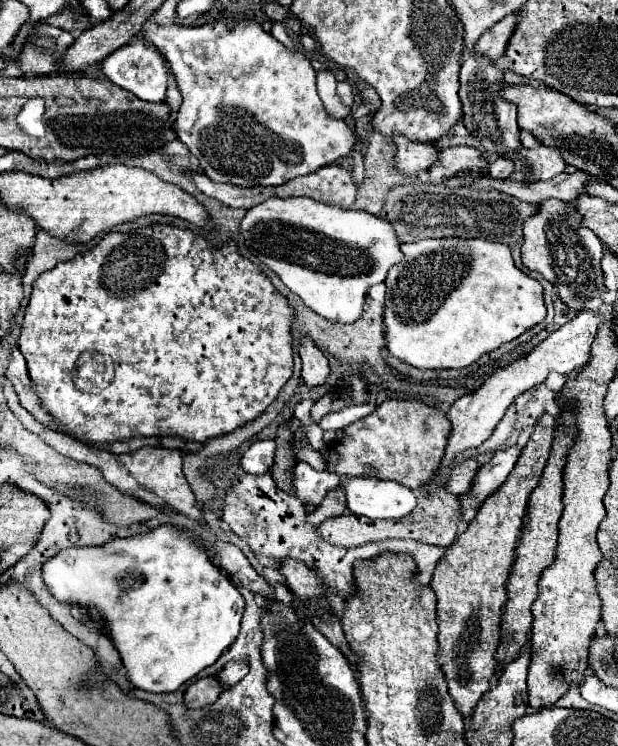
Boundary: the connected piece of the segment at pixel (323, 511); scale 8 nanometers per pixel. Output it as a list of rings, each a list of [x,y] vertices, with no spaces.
[[[334,489],[334,491],[326,493],[324,501],[316,507],[316,511],[308,515],[308,521],[312,525],[320,525],[328,517],[338,517],[338,515],[344,515],[344,513],[346,513],[346,497],[344,497],[344,491]]]

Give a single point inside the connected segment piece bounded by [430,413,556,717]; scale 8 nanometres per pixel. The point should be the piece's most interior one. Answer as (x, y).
(470, 580)

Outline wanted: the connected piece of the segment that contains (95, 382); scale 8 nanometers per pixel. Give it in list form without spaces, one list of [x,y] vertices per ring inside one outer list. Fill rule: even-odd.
[[[154,225],[140,229],[134,235],[108,233],[100,243],[84,253],[78,253],[72,261],[56,265],[54,269],[42,273],[34,281],[32,297],[24,313],[22,333],[18,347],[28,363],[30,379],[34,381],[34,391],[38,393],[46,411],[74,437],[94,443],[114,443],[132,437],[182,437],[184,441],[206,441],[212,437],[222,437],[234,429],[246,425],[266,411],[266,407],[278,397],[284,383],[292,377],[292,335],[290,327],[294,321],[294,311],[288,301],[274,289],[270,279],[252,261],[242,257],[234,243],[222,249],[212,247],[202,235],[190,229],[178,229],[172,225]]]

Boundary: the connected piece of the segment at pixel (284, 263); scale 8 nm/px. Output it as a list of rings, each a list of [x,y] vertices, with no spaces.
[[[272,197],[248,209],[240,233],[248,249],[312,311],[340,323],[354,323],[362,315],[368,287],[382,283],[388,269],[404,257],[390,223],[310,197]]]

